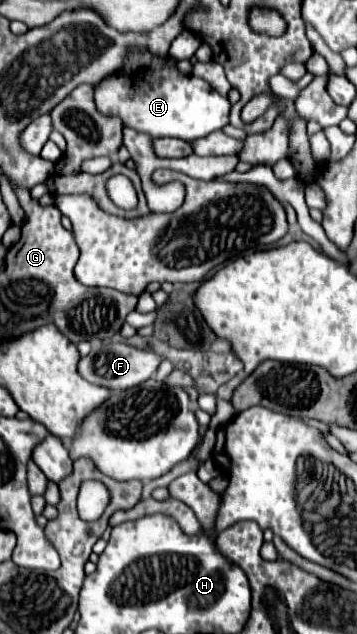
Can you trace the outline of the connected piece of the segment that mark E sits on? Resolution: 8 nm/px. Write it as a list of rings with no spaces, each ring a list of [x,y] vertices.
[[[133,50],[123,70],[99,82],[95,102],[101,112],[119,116],[125,126],[131,126],[137,132],[151,134],[153,138],[169,136],[189,142],[225,128],[231,114],[229,98],[215,92],[205,80],[179,74],[175,60],[171,58],[155,58],[139,50]]]

